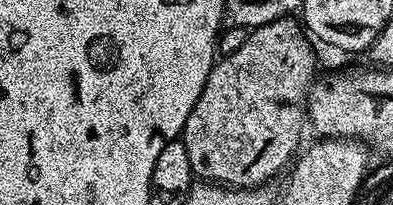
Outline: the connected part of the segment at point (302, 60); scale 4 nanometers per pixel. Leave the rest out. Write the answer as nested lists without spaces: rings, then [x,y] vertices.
[[[282,16],[265,26],[250,29],[248,38],[236,51],[216,59],[181,137],[189,153],[189,166],[193,166],[200,181],[233,189],[262,188],[268,183],[266,180],[273,179],[283,167],[286,169],[292,163],[301,148],[299,139],[303,136],[303,124],[305,128],[307,102],[317,80],[315,52],[310,43],[298,19]]]

